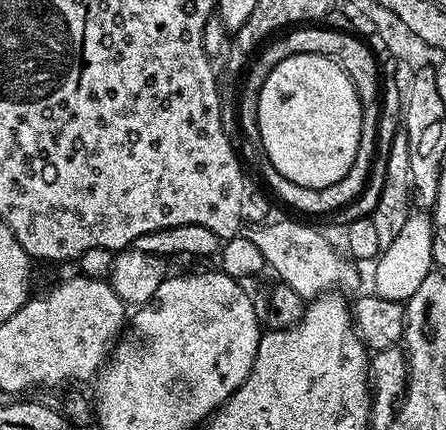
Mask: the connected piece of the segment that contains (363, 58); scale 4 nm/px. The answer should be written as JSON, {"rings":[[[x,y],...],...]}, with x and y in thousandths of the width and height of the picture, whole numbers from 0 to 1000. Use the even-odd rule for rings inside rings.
{"rings":[[[731,60],[652,63],[639,79],[608,91],[567,133],[565,147],[547,177],[552,198],[543,205],[543,235],[534,242],[534,279],[543,286],[545,302],[563,321],[578,314],[578,221],[583,219],[583,200],[592,200],[592,181],[601,181],[601,172],[619,153],[628,153],[628,144],[637,144],[637,135],[655,135],[664,126],[717,126],[720,130],[733,130],[740,140],[751,140],[780,172],[780,181],[789,191],[789,200],[798,209],[812,244],[830,247],[830,242],[845,244],[850,240],[848,160],[852,160],[852,147],[845,133],[839,130],[823,95],[812,88],[800,93],[785,74],[756,74],[749,65],[722,63]]]}

